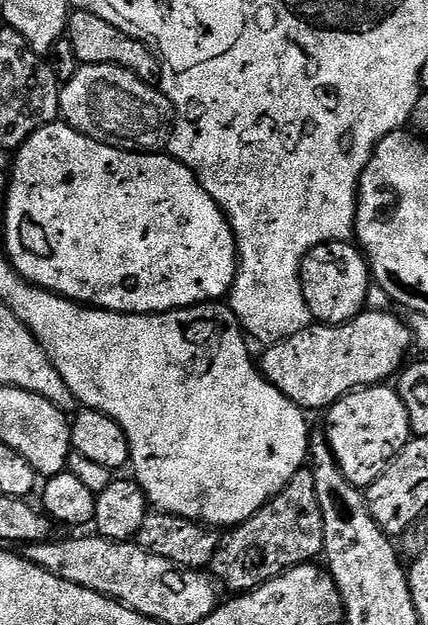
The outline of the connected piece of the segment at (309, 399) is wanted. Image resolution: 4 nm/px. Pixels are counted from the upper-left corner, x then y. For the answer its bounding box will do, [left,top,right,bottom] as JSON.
[259,311,411,411]

